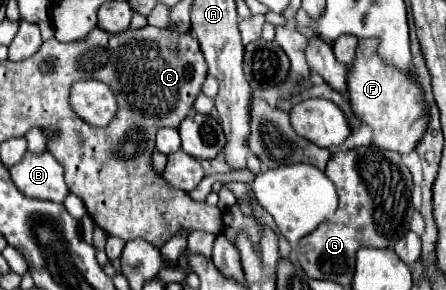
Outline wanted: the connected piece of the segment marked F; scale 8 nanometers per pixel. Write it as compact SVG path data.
M358 40L356 48L356 60L348 68L346 76L348 94L350 94L350 106L354 116L368 124L372 128L372 144L384 150L394 150L400 154L412 152L420 140L420 132L424 132L424 100L420 100L420 84L416 84L416 76L404 76L402 72L396 72L396 68L384 68L380 64L380 56L376 56L376 40Z

